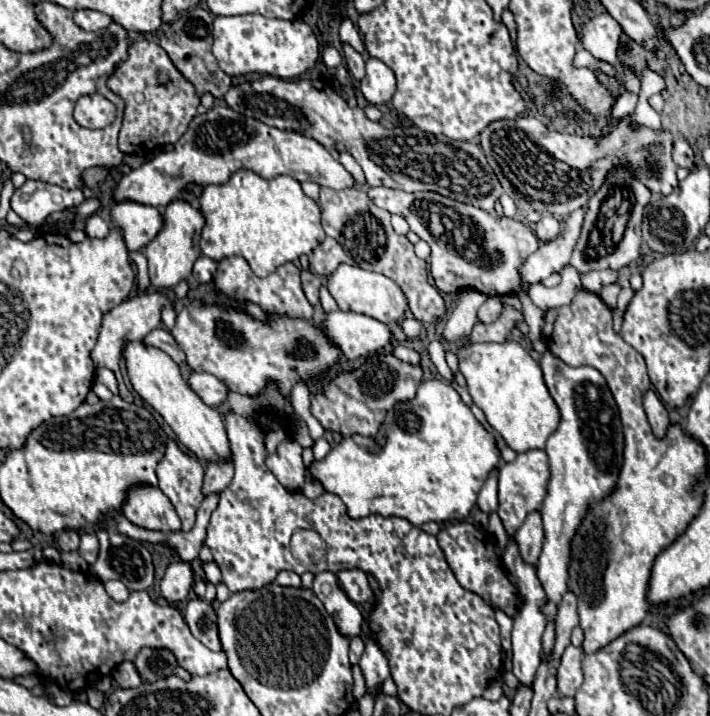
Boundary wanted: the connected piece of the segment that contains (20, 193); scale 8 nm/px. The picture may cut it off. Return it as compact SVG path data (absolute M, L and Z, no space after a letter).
M27 181L23 187L19 187L11 197L11 209L29 225L39 227L43 221L55 213L65 211L69 207L75 207L83 203L81 189L67 191L57 185L49 185L43 181Z

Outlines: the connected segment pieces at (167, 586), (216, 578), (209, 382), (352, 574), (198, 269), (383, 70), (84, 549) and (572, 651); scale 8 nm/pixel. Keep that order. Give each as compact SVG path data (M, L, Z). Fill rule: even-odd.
M187 561L171 563L161 581L161 595L171 603L179 603L179 601L187 599L191 587L193 587L191 563L187 563Z
M205 561L203 571L205 571L205 575L207 575L207 579L209 579L211 583L217 585L217 583L221 581L221 571L219 571L219 567L217 567L215 561Z
M193 373L193 375L189 375L187 381L189 381L191 389L193 389L209 407L217 407L217 405L227 403L229 387L227 387L227 383L219 383L219 379L215 379L215 375Z
M347 569L347 571L337 573L337 579L353 603L365 603L365 601L373 599L373 591L371 591L365 571Z
M201 255L201 257L195 261L193 277L195 277L199 283L209 283L209 281L213 281L215 271L217 271L217 261L211 259L211 257Z
M369 57L367 59L367 75L361 81L363 97L373 105L381 105L381 103L391 101L395 87L397 87L395 73L383 61Z
M85 531L81 533L81 547L79 547L79 555L87 561L87 563L95 563L97 559L97 553L99 553L99 541L95 537L95 533L91 531Z
M569 645L561 657L561 665L557 671L557 697L575 697L575 691L583 683L583 671L581 671L581 659L583 651L579 647Z

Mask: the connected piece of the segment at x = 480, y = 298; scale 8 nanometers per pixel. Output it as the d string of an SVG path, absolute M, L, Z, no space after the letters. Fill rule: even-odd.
M463 289L457 293L455 307L443 327L443 339L447 343L461 343L477 323L477 309L487 301L487 297L473 289Z

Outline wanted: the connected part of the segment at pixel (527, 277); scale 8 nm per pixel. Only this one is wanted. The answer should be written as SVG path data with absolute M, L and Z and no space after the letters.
M583 209L573 211L565 219L565 227L563 227L561 235L555 237L553 241L543 243L533 255L529 255L525 259L525 263L519 269L519 277L523 283L527 283L527 285L541 283L551 273L559 273L569 263L571 251L573 251L579 231L581 231L583 215L585 215Z

